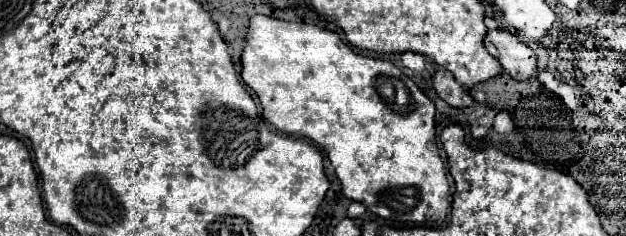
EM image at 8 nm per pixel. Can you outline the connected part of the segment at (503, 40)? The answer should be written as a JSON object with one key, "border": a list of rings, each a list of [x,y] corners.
{"border":[[[488,31],[484,45],[488,53],[492,53],[504,71],[514,77],[516,81],[528,81],[536,77],[538,65],[536,65],[536,53],[524,45],[516,35],[508,31]]]}

